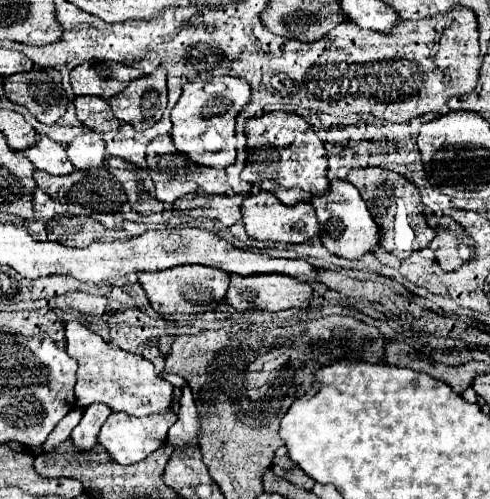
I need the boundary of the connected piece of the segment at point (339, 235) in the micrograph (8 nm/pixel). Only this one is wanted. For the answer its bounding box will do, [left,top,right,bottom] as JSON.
[311,182,381,260]

